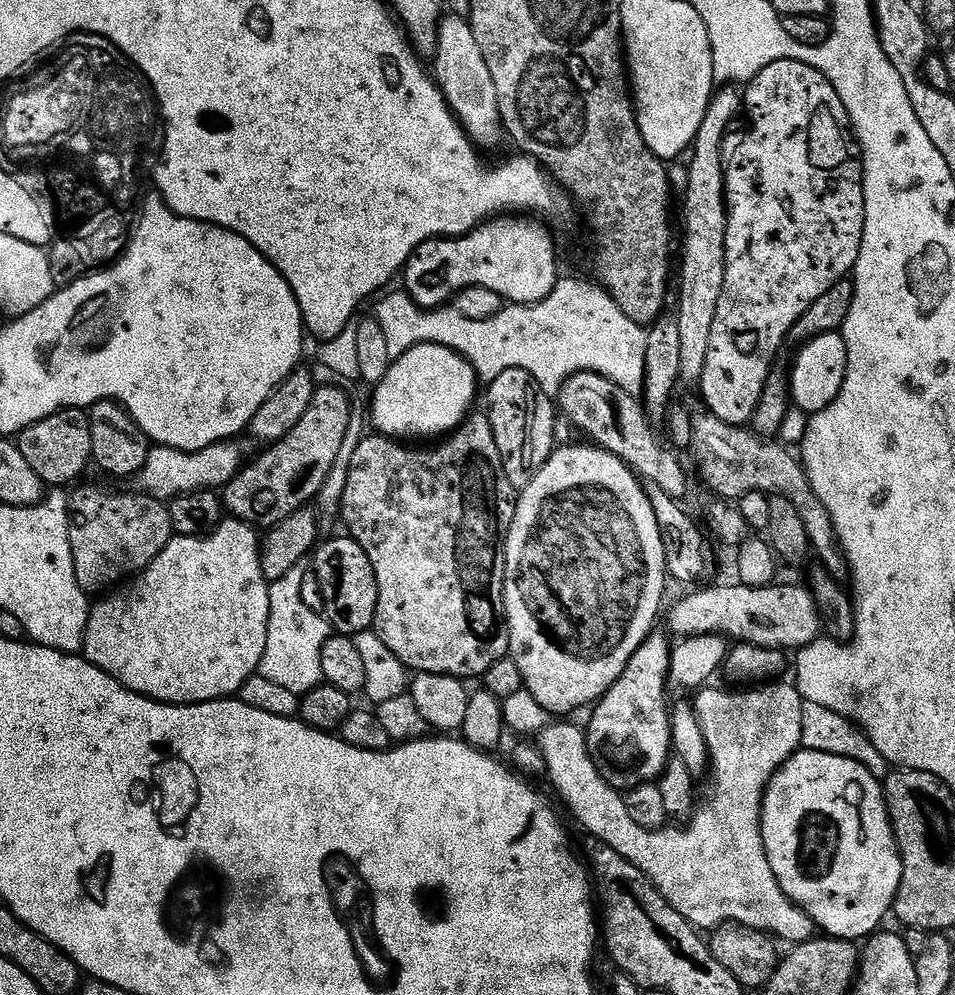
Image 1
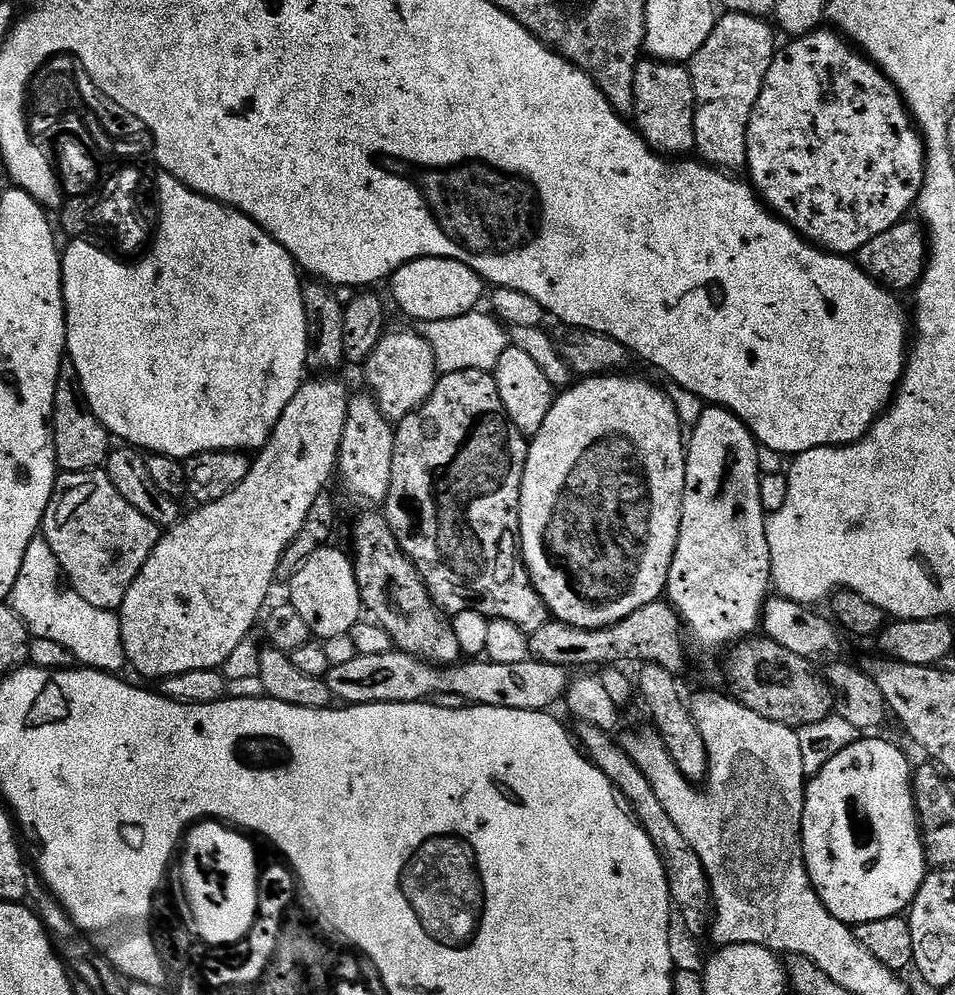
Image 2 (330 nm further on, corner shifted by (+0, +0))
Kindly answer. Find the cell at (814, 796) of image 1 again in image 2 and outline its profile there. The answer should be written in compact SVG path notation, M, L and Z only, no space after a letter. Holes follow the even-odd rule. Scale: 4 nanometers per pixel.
M861 738L848 748L842 749L837 756L830 758L819 773L813 775L806 784L803 813L803 841L805 862L808 865L808 876L816 887L827 910L842 923L849 926L859 926L866 922L874 922L882 918L901 915L915 900L924 885L926 873L930 865L926 859L924 837L920 831L920 818L916 814L916 794L914 791L914 764L908 761L908 756L896 744L888 740L872 740L876 738Z

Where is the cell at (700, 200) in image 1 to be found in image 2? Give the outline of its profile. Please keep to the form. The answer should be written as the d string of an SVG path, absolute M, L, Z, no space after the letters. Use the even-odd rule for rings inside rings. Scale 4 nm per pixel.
M728 12L717 19L710 38L693 54L690 71L696 95L696 147L703 163L721 170L743 169L748 163L748 127L754 106L764 89L766 74L778 51L776 36L768 20L750 18L746 14Z

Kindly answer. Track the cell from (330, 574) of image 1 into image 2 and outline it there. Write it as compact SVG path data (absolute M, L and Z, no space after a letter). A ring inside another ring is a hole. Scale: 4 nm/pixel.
M325 546L310 554L287 585L292 609L310 626L313 637L328 641L347 636L361 623L362 601L353 557L340 548Z

